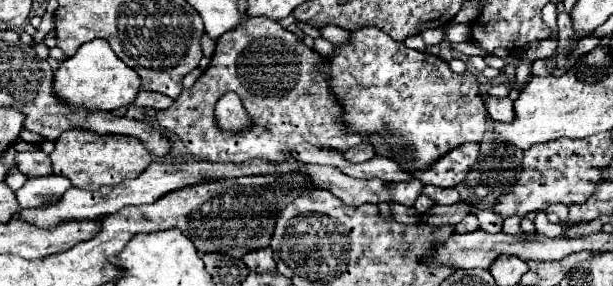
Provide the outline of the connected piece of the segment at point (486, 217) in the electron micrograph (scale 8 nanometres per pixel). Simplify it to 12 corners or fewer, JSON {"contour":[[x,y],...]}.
{"contour":[[476,210],[479,228],[497,234],[503,218],[493,210]]}

